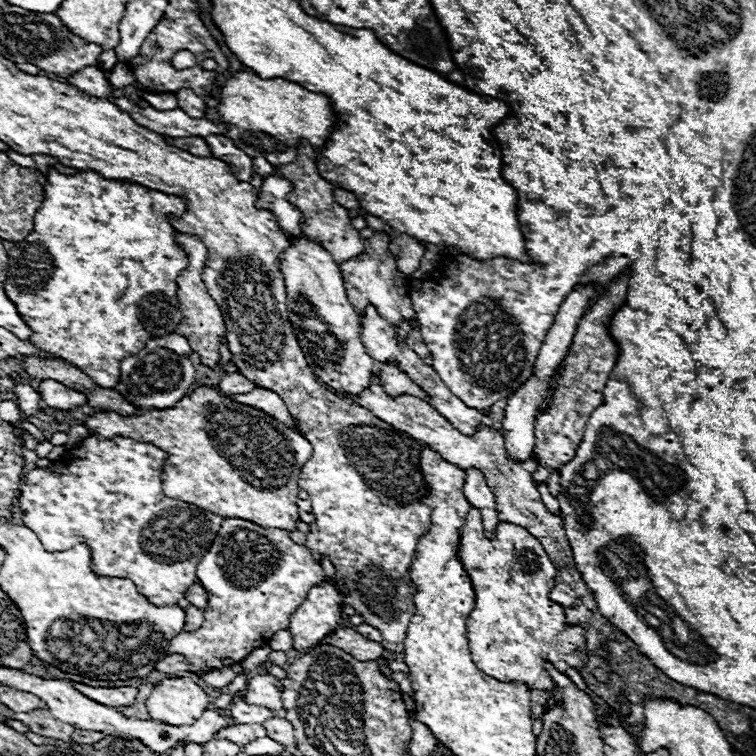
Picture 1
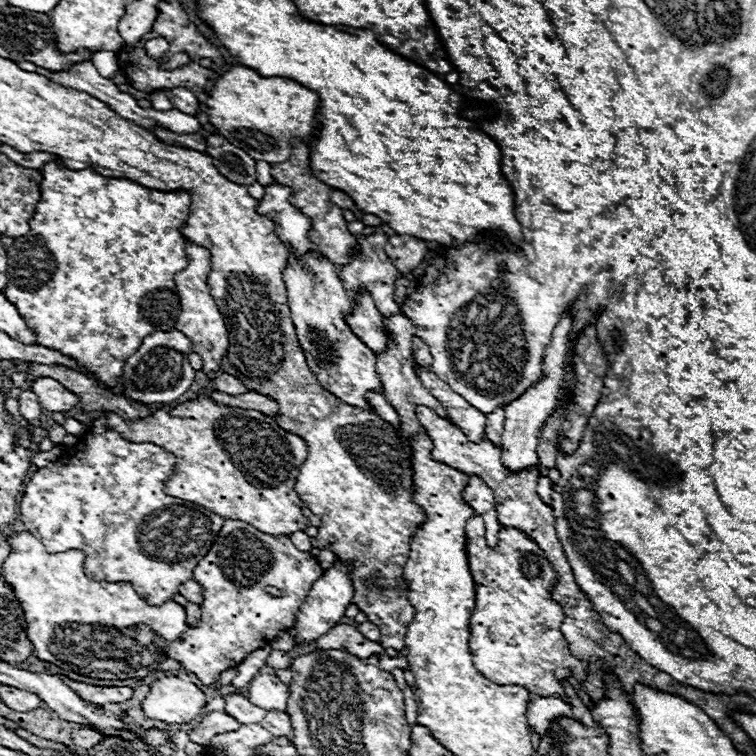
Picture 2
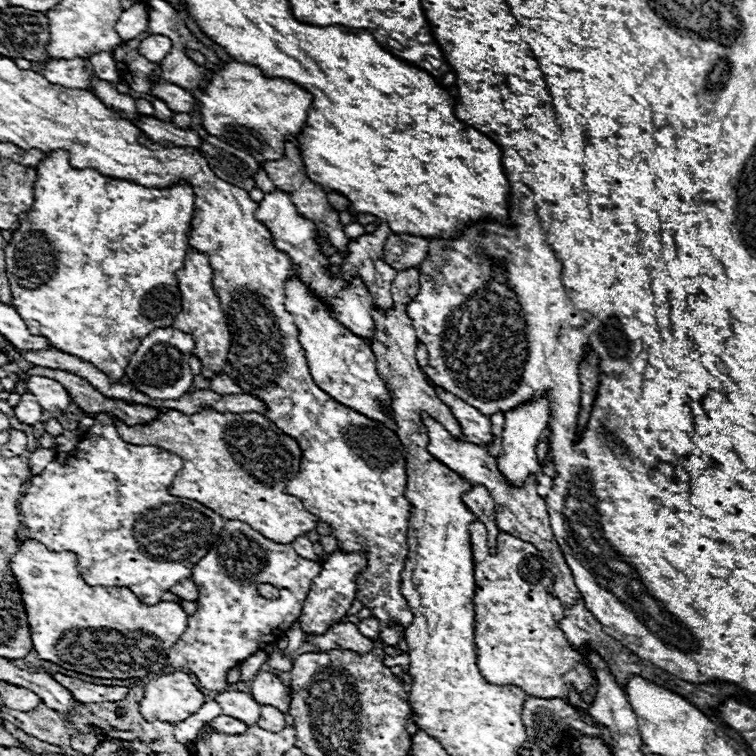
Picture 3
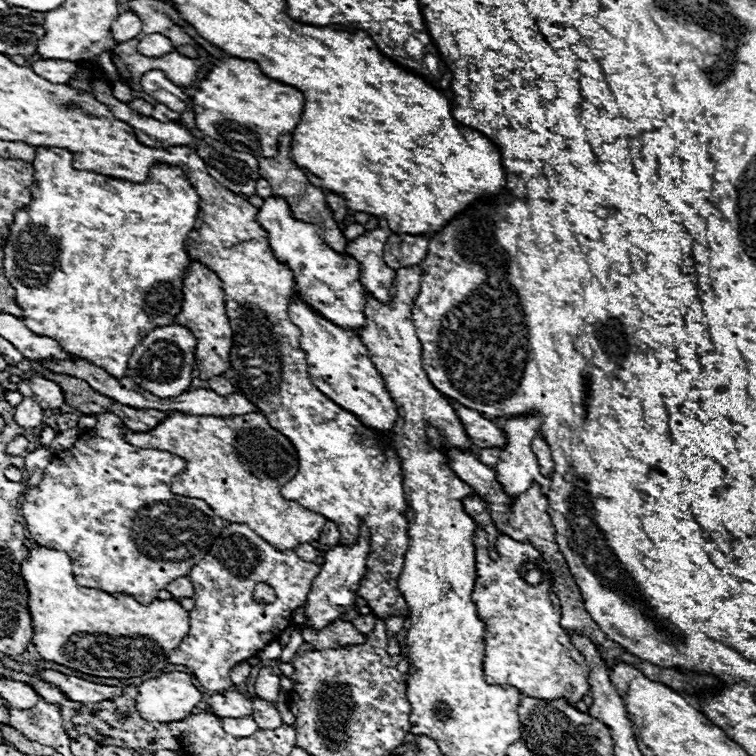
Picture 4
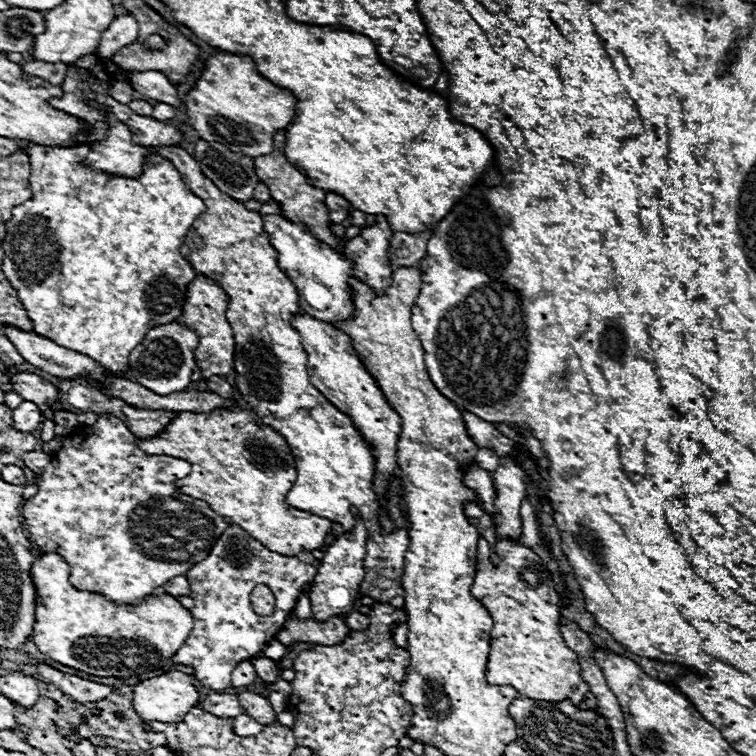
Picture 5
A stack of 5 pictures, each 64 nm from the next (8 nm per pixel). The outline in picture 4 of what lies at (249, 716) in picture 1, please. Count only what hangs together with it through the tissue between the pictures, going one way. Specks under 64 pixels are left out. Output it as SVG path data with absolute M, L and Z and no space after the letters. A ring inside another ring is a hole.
M220 692L212 694L206 702L216 716L220 718L242 718L242 716L252 716L252 702L242 696L240 692Z

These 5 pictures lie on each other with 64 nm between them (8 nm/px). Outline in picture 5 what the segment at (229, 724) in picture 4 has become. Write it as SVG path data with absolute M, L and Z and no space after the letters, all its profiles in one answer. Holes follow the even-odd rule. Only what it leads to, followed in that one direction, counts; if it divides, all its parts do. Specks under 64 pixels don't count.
M240 714L234 718L234 724L236 724L236 734L240 736L254 736L258 732L262 732L266 726L256 722L254 718L250 718L248 714Z

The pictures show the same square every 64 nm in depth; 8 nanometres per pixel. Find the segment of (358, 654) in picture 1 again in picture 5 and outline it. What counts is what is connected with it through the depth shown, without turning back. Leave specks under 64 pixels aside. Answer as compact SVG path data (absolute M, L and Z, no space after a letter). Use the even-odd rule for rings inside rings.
M296 614L288 616L288 624L276 634L276 640L282 642L284 646L298 644L298 642L312 642L312 644L322 644L322 646L332 646L340 644L348 636L350 628L344 624L340 616L318 622L312 618L300 620Z

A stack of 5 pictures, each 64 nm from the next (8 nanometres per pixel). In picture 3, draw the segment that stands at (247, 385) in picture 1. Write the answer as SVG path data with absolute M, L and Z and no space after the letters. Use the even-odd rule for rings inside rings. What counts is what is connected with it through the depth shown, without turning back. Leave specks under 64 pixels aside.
M216 374L214 378L210 378L210 390L214 390L216 394L240 394L240 386L234 384L226 374Z

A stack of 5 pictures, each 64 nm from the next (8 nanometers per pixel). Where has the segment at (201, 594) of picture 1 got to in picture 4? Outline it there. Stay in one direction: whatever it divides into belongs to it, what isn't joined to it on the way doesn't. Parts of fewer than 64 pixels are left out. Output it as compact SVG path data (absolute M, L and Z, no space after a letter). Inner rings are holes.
M186 576L176 578L172 584L168 584L166 588L174 598L192 598L194 596L194 588L190 584L190 580Z

